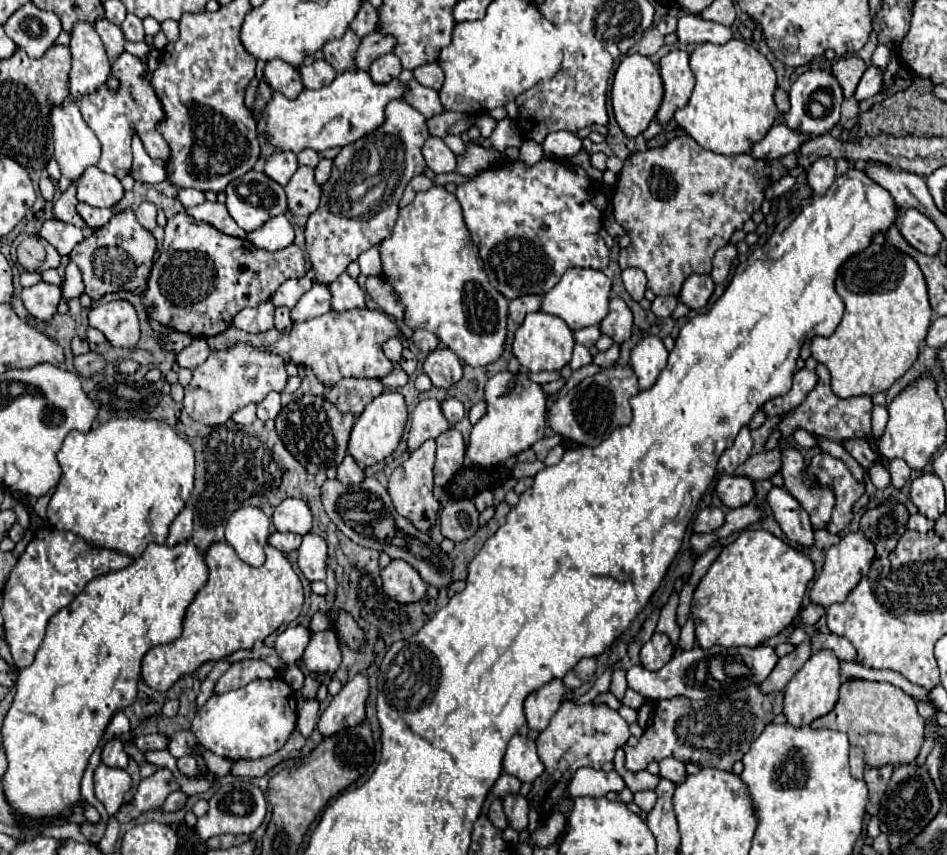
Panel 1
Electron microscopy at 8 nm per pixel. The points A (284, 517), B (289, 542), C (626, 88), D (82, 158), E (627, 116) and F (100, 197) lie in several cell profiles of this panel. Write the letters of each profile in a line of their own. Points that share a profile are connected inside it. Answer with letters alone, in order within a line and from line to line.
A
B
C E
D
F

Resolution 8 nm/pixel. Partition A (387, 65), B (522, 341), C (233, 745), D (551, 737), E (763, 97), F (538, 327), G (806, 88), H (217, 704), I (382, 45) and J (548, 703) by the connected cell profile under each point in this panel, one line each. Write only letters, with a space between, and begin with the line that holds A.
A
B F
C H
D
E
G
I
J

